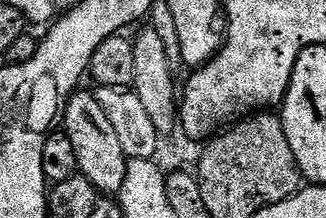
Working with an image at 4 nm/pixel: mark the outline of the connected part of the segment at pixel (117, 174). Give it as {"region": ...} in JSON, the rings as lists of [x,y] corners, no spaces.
{"region":[[[78,89],[69,96],[63,112],[63,130],[67,137],[71,137],[71,146],[75,148],[75,161],[80,178],[91,181],[95,190],[113,197],[120,192],[127,177],[129,160],[123,153],[123,145],[119,145],[115,128],[111,121],[107,121],[107,113],[103,113],[103,105],[99,105],[92,90],[85,90]]]}

